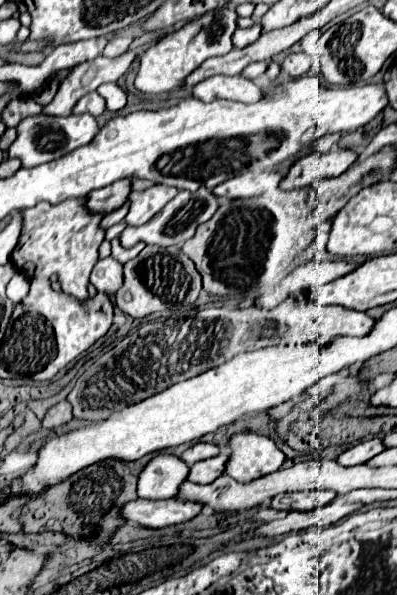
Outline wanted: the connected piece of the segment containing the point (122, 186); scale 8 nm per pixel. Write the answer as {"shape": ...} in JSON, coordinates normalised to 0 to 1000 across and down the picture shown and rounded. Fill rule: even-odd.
{"shape":[[[302,303],[292,309],[277,309],[272,316],[252,316],[242,323],[227,323],[217,333],[217,350],[227,360],[277,360],[292,350],[302,350],[327,326],[327,303]]]}

